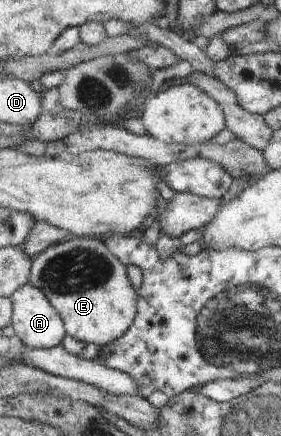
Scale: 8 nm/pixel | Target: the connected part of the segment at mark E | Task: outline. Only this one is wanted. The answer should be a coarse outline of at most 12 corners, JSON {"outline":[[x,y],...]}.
{"outline":[[99,238],[33,260],[30,283],[69,336],[103,348],[131,329],[139,295]]}

